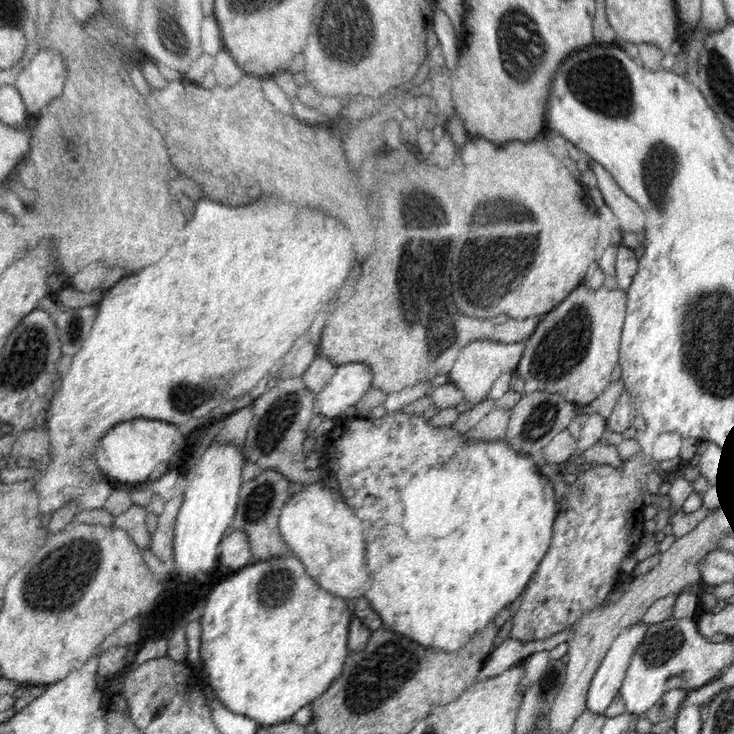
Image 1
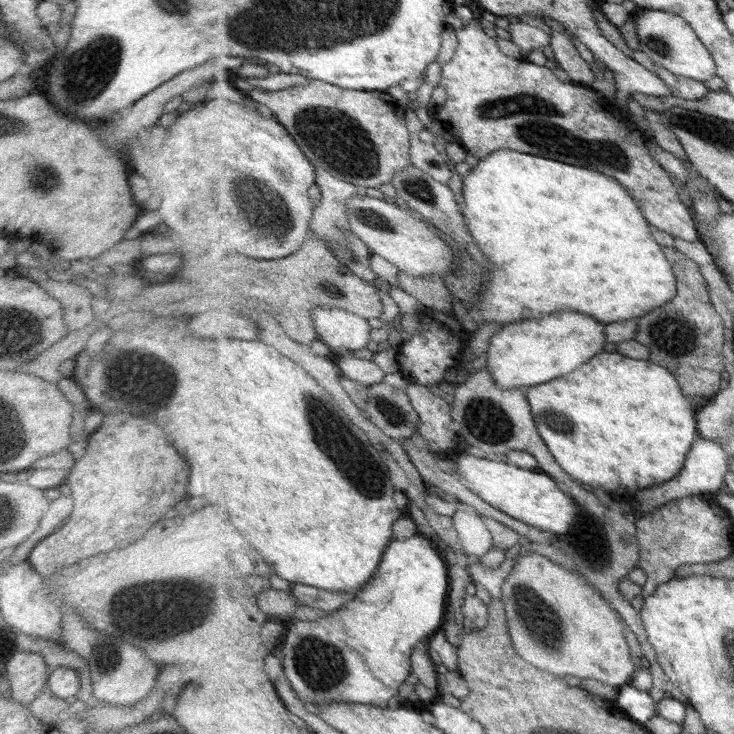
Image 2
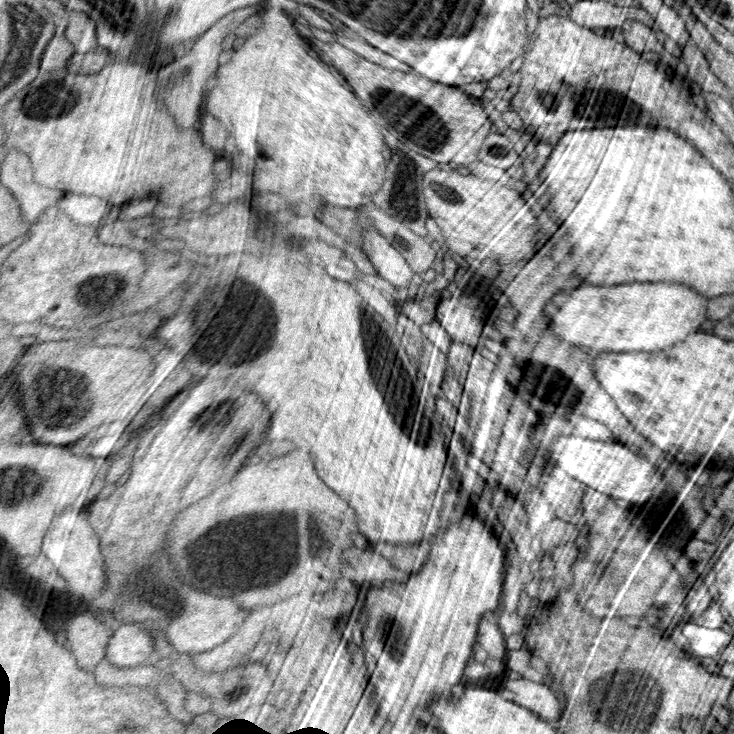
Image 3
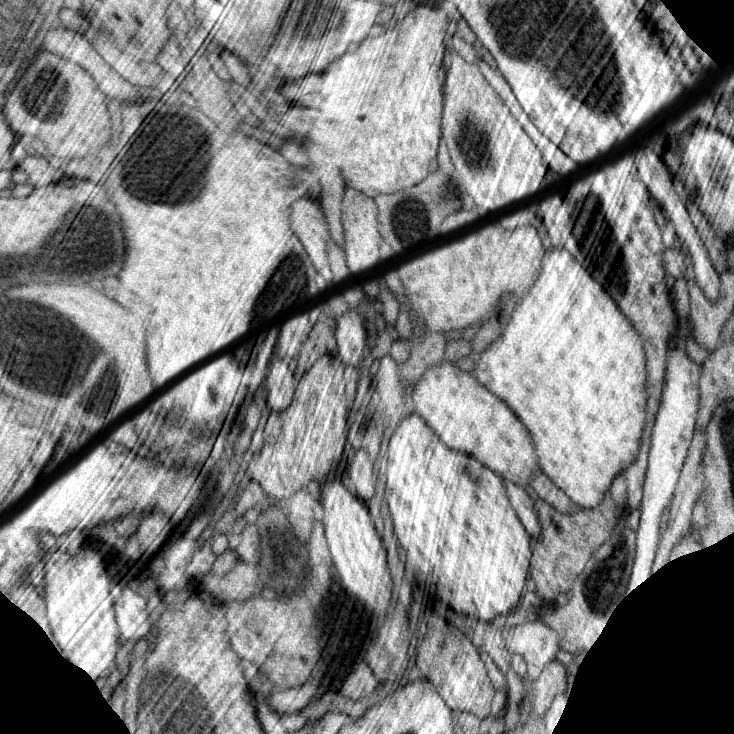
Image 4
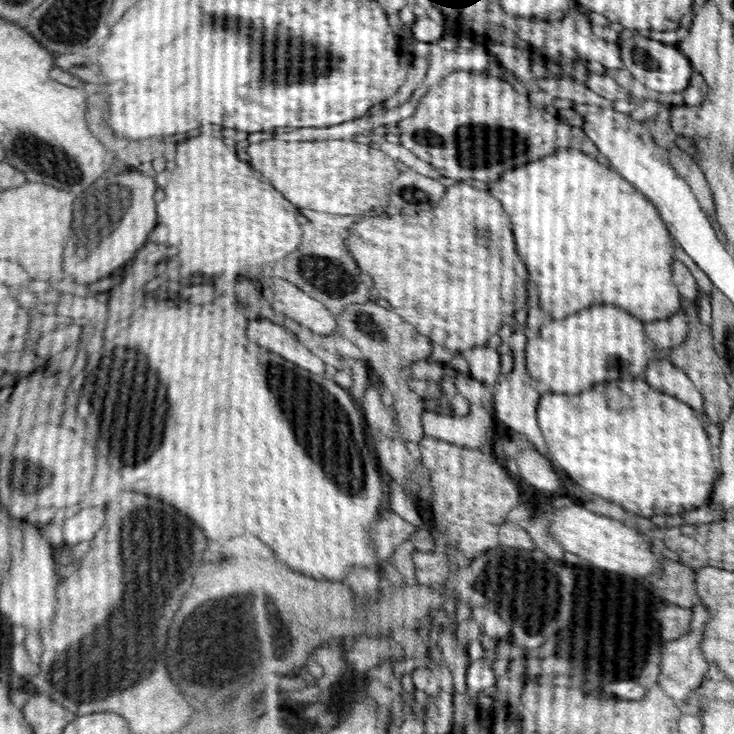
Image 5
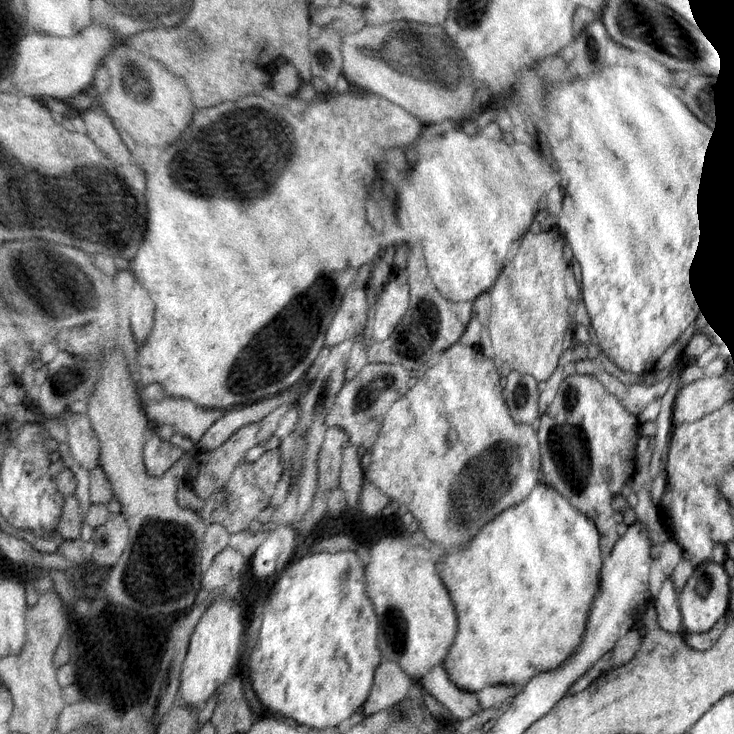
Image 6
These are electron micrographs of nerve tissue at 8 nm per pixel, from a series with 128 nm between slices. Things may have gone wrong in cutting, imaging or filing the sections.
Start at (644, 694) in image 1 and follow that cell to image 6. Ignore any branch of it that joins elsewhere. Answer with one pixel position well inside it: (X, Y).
(703, 603)

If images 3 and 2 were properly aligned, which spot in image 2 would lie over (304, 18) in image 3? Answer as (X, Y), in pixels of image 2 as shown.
(247, 77)

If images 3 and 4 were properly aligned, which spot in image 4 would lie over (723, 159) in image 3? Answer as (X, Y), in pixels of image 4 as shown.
(650, 421)

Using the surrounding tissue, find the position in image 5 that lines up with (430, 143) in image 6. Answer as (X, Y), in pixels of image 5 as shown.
(163, 232)

